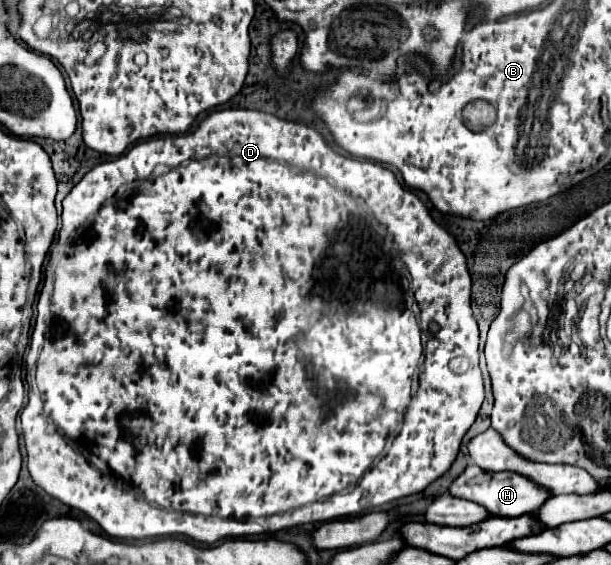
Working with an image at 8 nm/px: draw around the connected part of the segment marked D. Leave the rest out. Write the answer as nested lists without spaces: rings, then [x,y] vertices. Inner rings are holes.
[[[228,108],[210,112],[198,124],[198,128],[192,130],[192,132],[168,134],[168,136],[160,136],[160,138],[154,138],[154,140],[138,142],[124,156],[120,156],[116,160],[110,160],[110,162],[104,162],[104,164],[98,164],[96,168],[92,168],[70,190],[70,194],[62,200],[62,228],[60,228],[58,242],[50,250],[50,255],[51,258],[46,267],[43,286],[38,297],[38,300],[40,300],[42,290],[46,290],[46,294],[50,296],[50,318],[46,322],[42,322],[42,320],[38,322],[37,315],[28,353],[24,361],[30,396],[28,396],[28,404],[22,408],[20,418],[22,418],[22,437],[24,442],[26,442],[26,450],[28,450],[28,472],[32,476],[32,480],[42,490],[46,490],[50,496],[58,498],[60,502],[64,502],[64,504],[68,504],[72,508],[78,508],[84,514],[88,514],[112,538],[140,540],[140,538],[160,538],[160,536],[184,534],[184,536],[190,536],[192,540],[198,540],[202,544],[216,544],[216,542],[220,542],[224,538],[256,536],[256,534],[276,532],[276,530],[292,528],[292,526],[300,526],[300,524],[328,522],[328,520],[336,520],[336,518],[342,518],[342,516],[348,516],[348,514],[350,516],[362,514],[362,512],[366,512],[370,508],[380,508],[386,502],[394,502],[398,498],[422,492],[428,484],[432,484],[436,478],[440,478],[452,466],[452,462],[456,460],[456,454],[460,450],[460,442],[462,442],[464,434],[468,432],[468,428],[474,424],[476,414],[480,410],[480,404],[484,402],[485,389],[484,384],[482,384],[482,372],[480,372],[479,366],[479,328],[476,320],[474,320],[474,316],[472,316],[472,308],[470,308],[470,274],[468,274],[468,268],[466,268],[466,258],[464,258],[462,250],[458,248],[456,240],[430,216],[428,208],[420,202],[420,198],[416,194],[412,194],[410,190],[400,186],[396,176],[386,166],[376,164],[376,162],[368,162],[368,160],[356,160],[356,158],[350,158],[350,156],[340,156],[310,126],[304,126],[304,124],[298,124],[298,122],[290,122],[290,120],[282,120],[282,118],[272,116],[268,112],[262,112],[262,110]],[[308,220],[310,220],[310,234],[312,234],[312,238],[320,238],[320,242],[310,242],[310,234],[304,234],[304,230],[308,230]],[[328,238],[358,238],[364,246],[368,246],[368,244],[372,246],[372,242],[374,242],[374,250],[370,250],[370,254],[368,254],[368,248],[364,248],[364,250],[328,250],[328,246],[324,246],[324,242],[328,244]],[[300,246],[312,246],[312,254],[304,254],[304,250],[300,250]],[[410,274],[412,274],[411,291],[414,292],[418,308],[420,308],[420,322],[416,320],[416,310],[410,308],[414,304],[410,304],[408,286],[404,284],[406,280],[402,280],[404,276],[410,277],[411,280]],[[416,350],[420,350],[424,358],[422,358],[422,366],[420,366],[420,376],[418,376],[418,392],[412,398],[410,396],[410,386],[412,386],[412,376],[416,372]],[[398,428],[400,428],[400,432],[394,438],[392,448],[386,452],[386,456],[382,456],[374,464],[374,460],[382,454],[388,436],[394,434]]]

